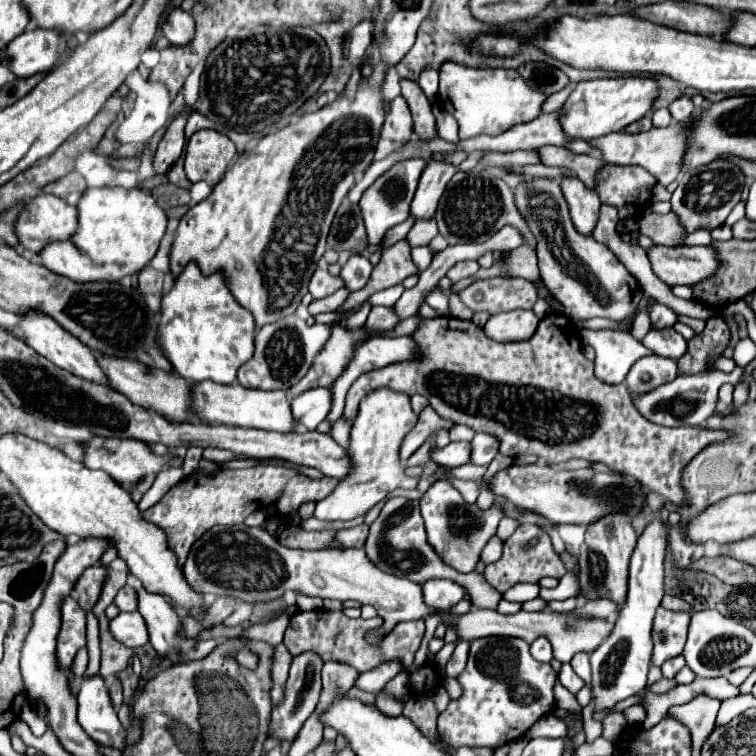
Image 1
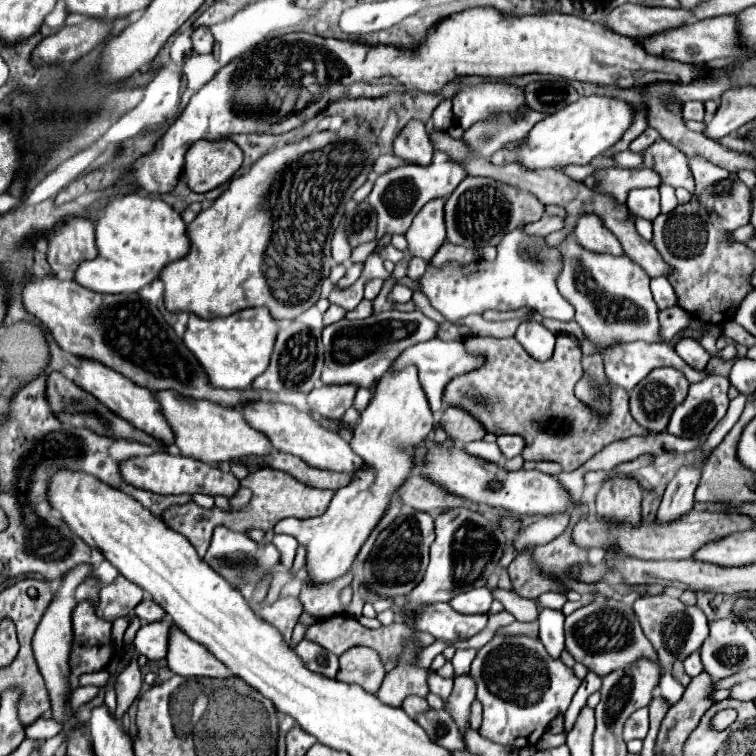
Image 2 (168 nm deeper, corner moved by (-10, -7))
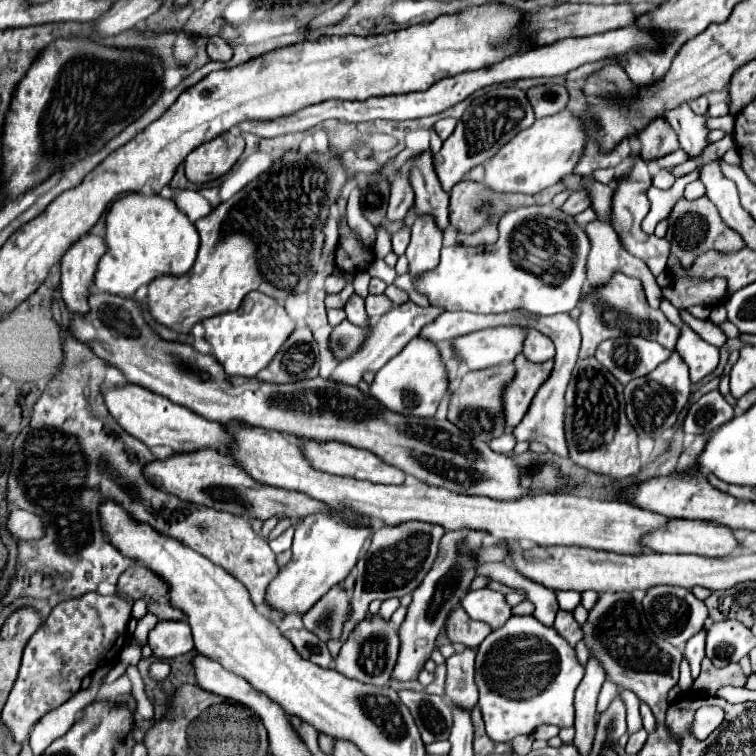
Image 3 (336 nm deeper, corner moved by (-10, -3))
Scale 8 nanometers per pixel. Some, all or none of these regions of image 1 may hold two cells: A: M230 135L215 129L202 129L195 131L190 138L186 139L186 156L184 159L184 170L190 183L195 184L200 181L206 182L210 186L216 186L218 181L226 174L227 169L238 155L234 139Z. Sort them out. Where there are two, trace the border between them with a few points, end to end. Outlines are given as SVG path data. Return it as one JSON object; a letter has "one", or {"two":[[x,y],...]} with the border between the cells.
{"A":"one"}

